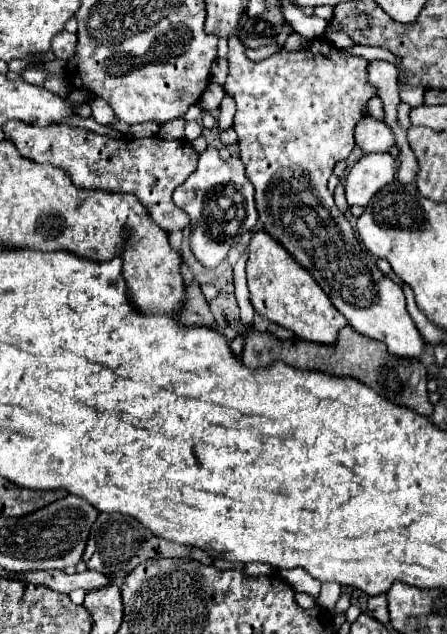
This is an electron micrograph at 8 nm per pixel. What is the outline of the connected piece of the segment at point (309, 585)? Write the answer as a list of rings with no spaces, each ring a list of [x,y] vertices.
[[[294,568],[294,570],[280,570],[282,578],[294,588],[294,590],[300,590],[300,592],[306,592],[310,596],[314,596],[316,604],[318,604],[318,596],[320,596],[320,582],[316,578],[312,578],[306,570],[300,570],[300,568]]]

